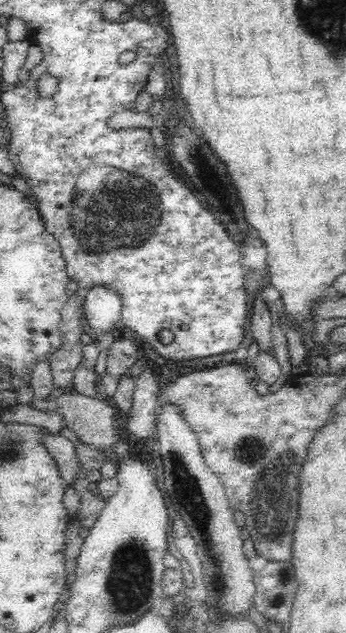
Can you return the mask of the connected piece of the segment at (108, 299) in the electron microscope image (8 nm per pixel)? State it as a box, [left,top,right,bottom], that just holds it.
[81,284,121,332]

